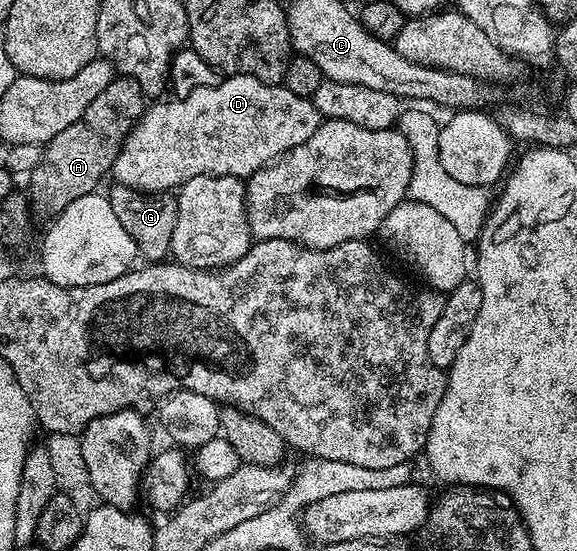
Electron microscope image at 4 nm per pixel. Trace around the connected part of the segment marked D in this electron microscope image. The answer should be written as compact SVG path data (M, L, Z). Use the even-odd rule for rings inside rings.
M230 74L216 86L197 86L189 95L167 100L159 99L148 104L125 139L110 172L118 184L140 189L143 193L162 193L178 190L189 179L197 179L201 175L246 179L267 164L279 160L293 147L305 143L323 122L310 98L297 96L282 84L265 84L255 76Z

